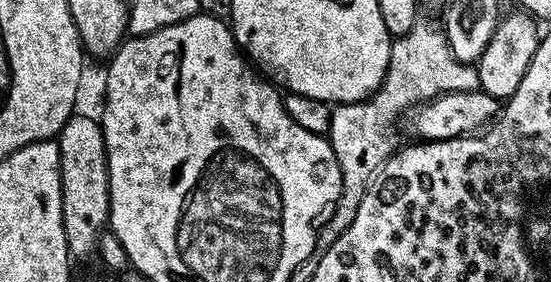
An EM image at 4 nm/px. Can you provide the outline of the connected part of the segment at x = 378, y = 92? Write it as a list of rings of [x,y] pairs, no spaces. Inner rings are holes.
[[[417,23],[409,33],[401,33],[393,40],[388,76],[382,84],[366,100],[355,101],[349,105],[336,105],[332,109],[333,130],[356,126],[347,140],[335,146],[336,155],[340,158],[340,169],[344,172],[344,194],[334,207],[334,215],[320,226],[318,245],[321,250],[331,247],[334,239],[338,239],[338,235],[342,235],[346,227],[350,227],[358,211],[358,203],[362,203],[364,189],[374,176],[368,170],[368,161],[380,161],[380,157],[368,157],[368,141],[376,141],[376,145],[380,145],[380,135],[389,128],[388,124],[393,124],[397,120],[392,114],[392,109],[396,111],[396,105],[404,106],[404,101],[408,101],[408,97],[420,97],[420,93],[432,93],[438,97],[436,89],[441,89],[443,93],[460,92],[460,85],[478,79],[475,64],[469,64],[467,69],[460,69],[462,62],[452,65],[455,58],[441,28],[434,29]],[[352,145],[356,145],[356,149],[352,149]]]

